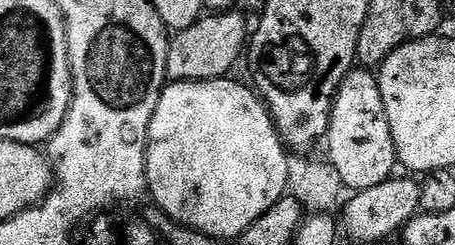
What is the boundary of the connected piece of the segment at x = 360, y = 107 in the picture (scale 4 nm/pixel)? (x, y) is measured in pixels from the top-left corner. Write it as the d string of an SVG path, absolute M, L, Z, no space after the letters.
M368 67L349 70L334 100L326 136L327 158L346 177L347 188L350 189L386 180L395 172L394 165L398 162L380 80L373 73Z

